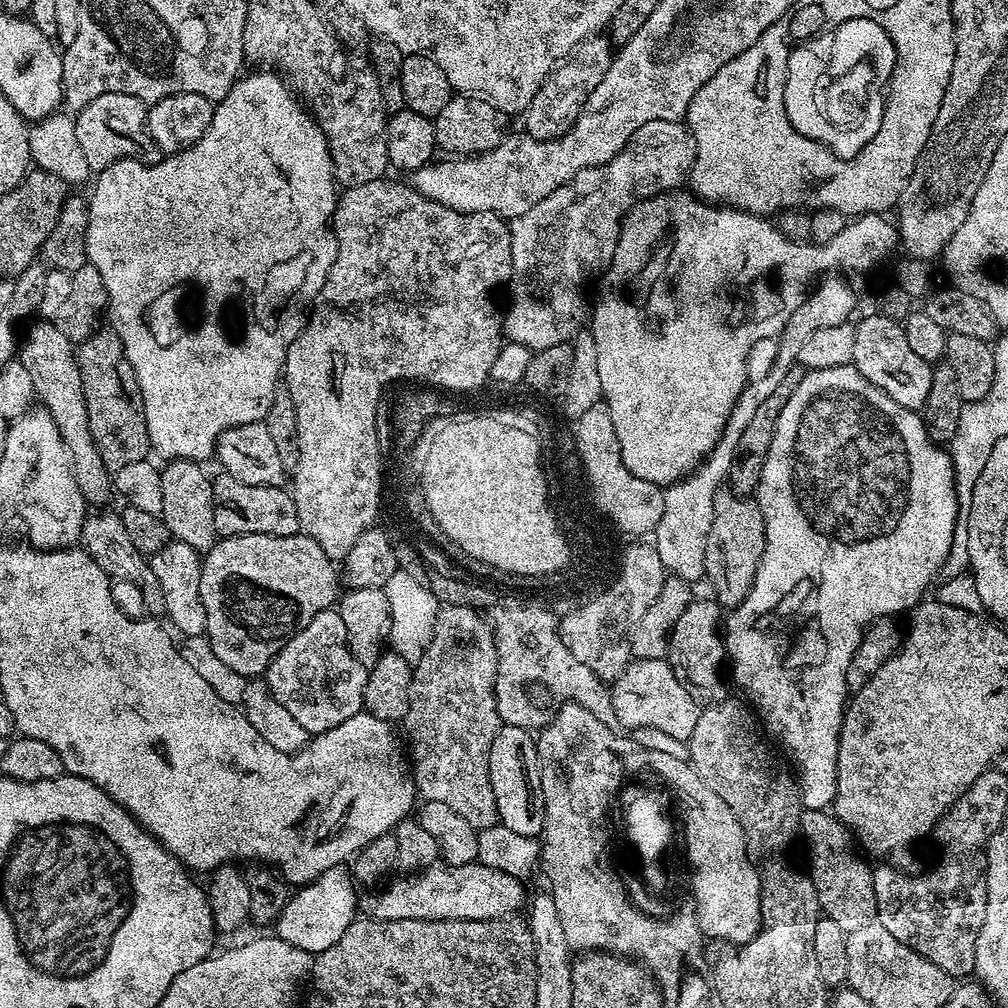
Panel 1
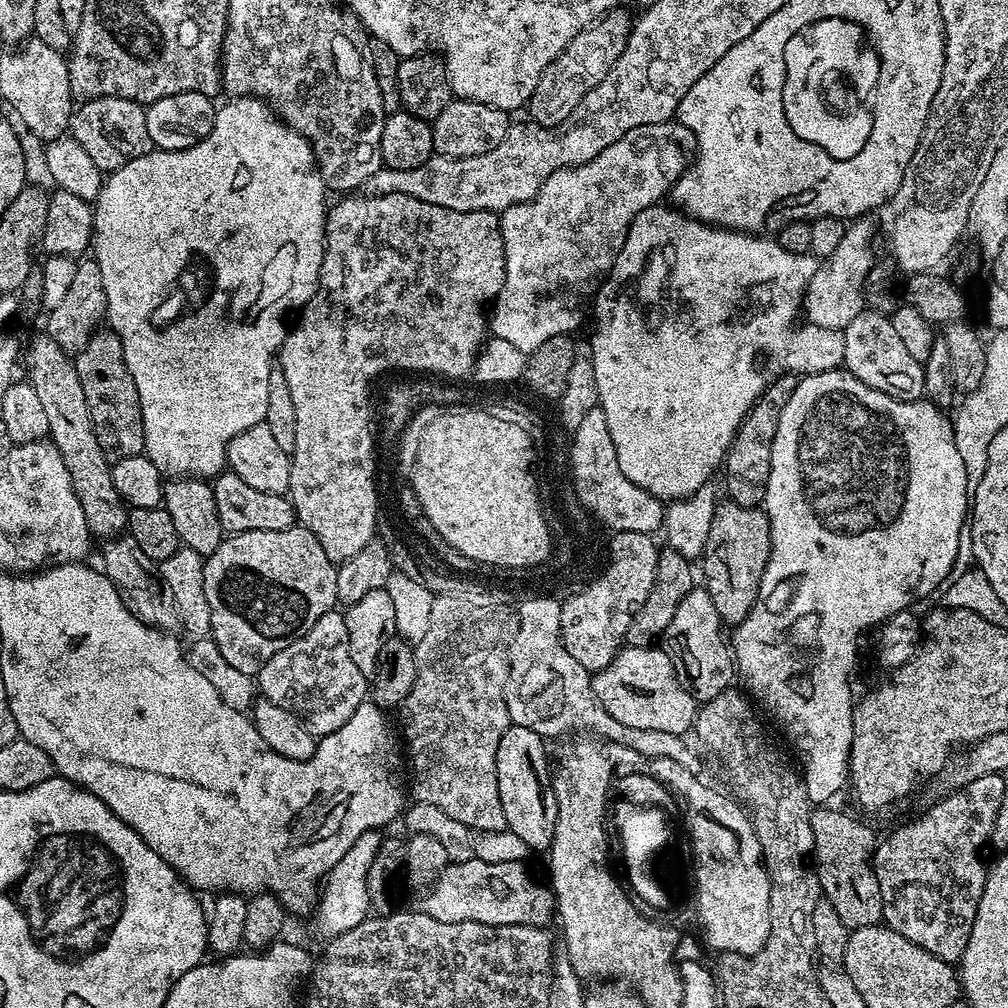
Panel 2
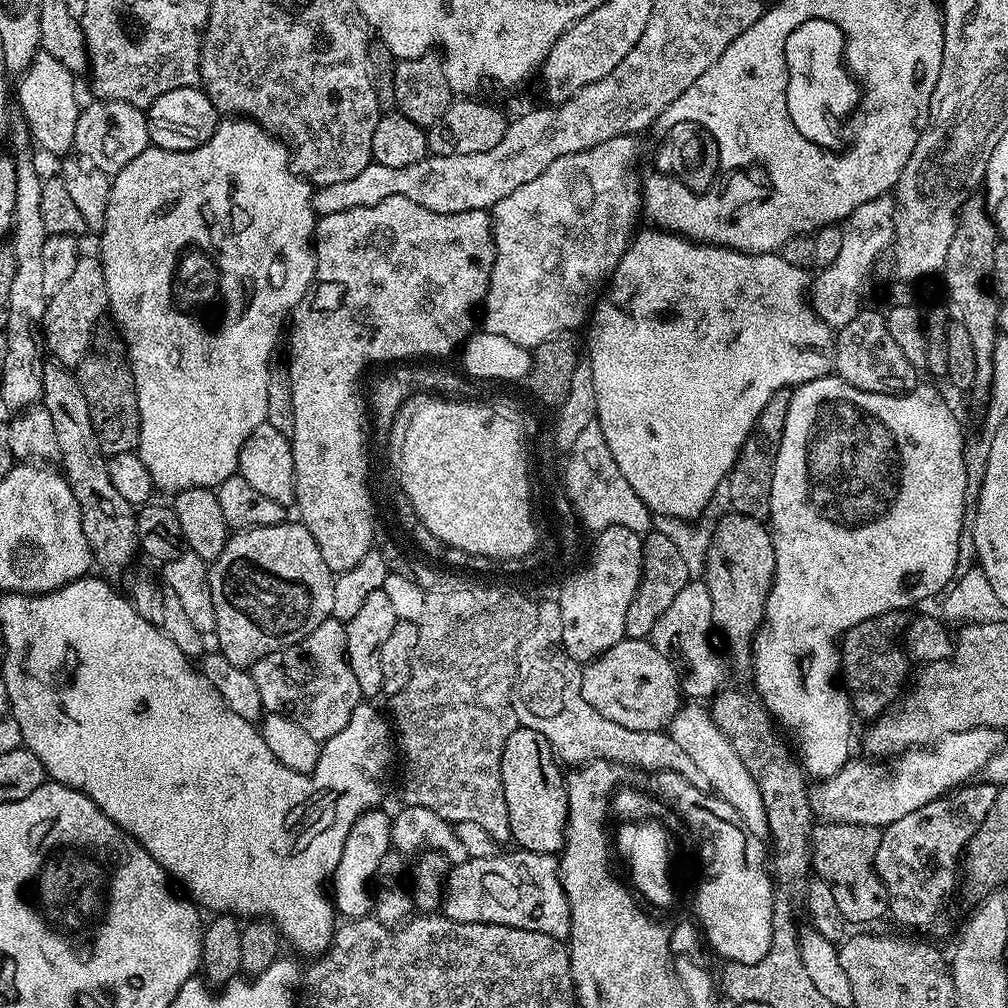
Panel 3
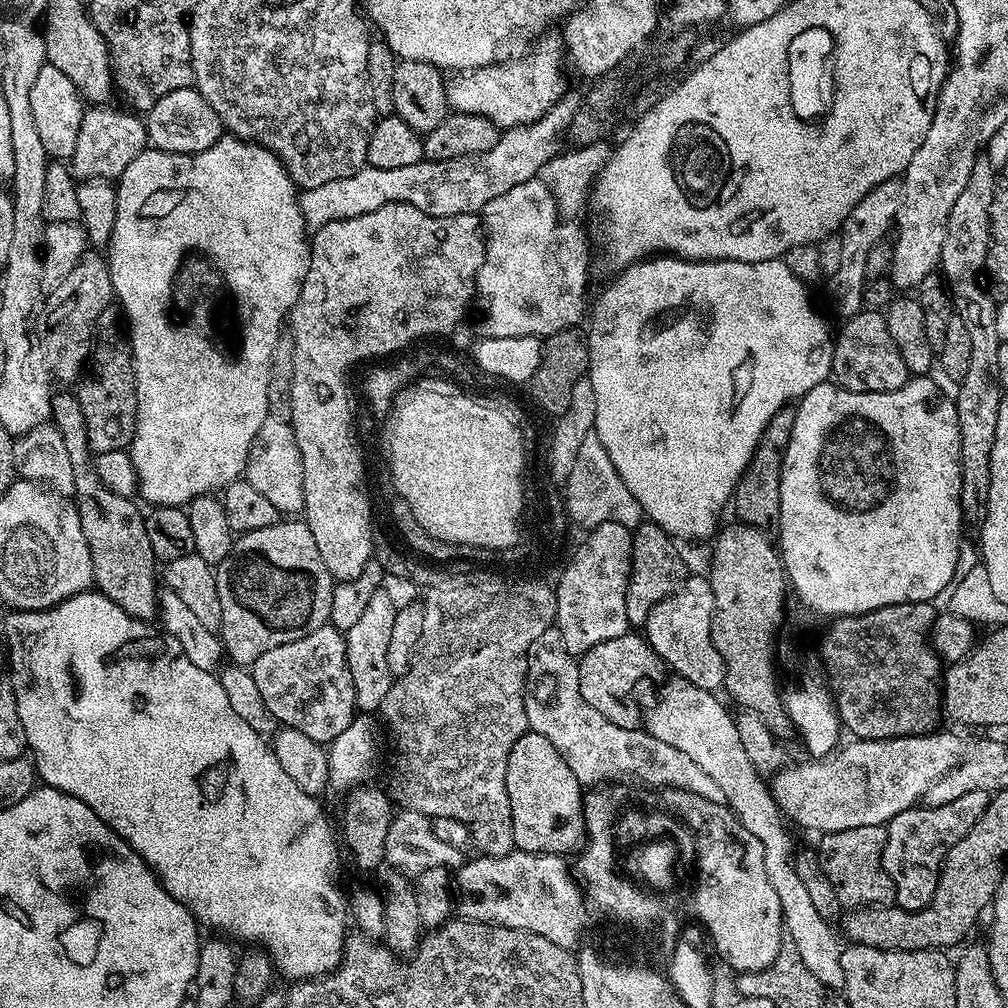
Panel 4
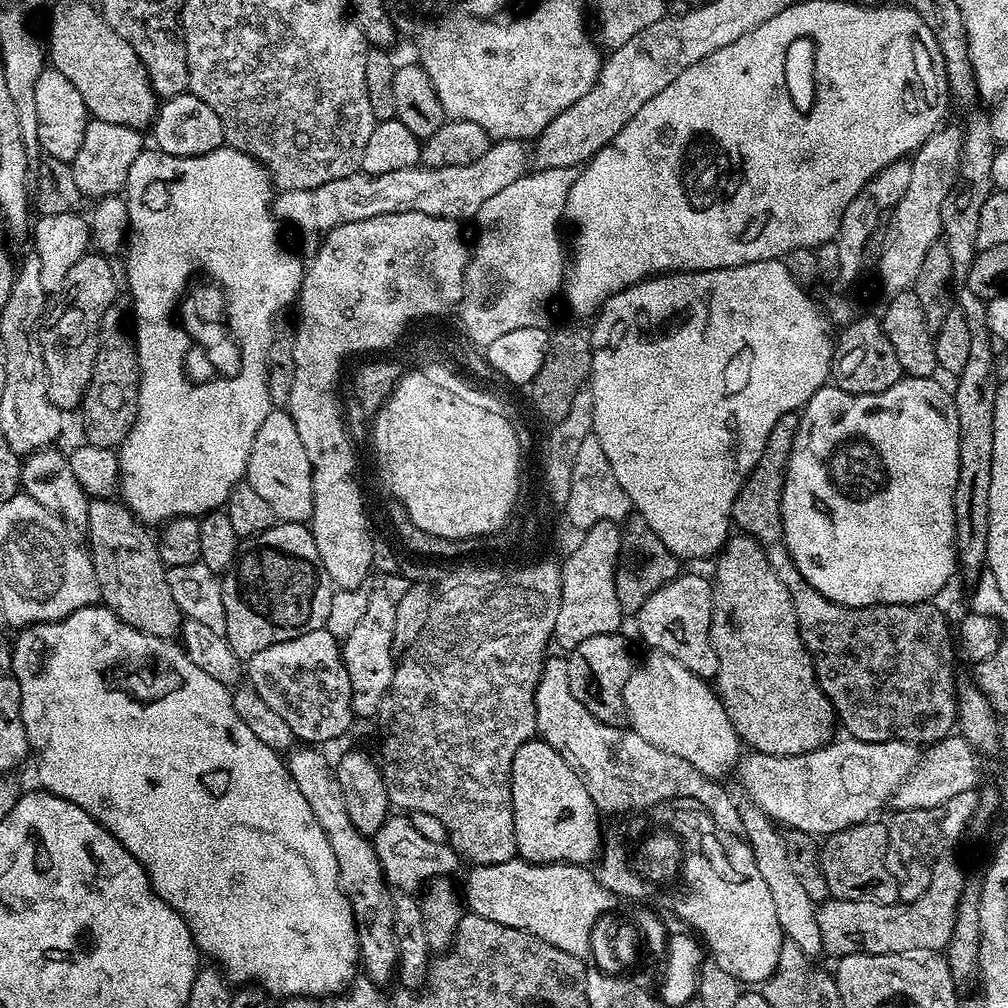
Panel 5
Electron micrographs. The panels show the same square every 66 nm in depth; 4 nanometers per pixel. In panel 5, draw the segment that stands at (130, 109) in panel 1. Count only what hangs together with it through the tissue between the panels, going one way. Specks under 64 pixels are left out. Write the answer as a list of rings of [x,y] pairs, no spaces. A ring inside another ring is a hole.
[[[89,119],[86,138],[82,138],[82,146],[70,162],[74,170],[74,182],[78,185],[81,197],[115,196],[125,191],[130,166],[134,166],[134,158],[138,158],[138,154],[146,148],[140,136],[143,135],[130,126],[120,126],[118,122]]]

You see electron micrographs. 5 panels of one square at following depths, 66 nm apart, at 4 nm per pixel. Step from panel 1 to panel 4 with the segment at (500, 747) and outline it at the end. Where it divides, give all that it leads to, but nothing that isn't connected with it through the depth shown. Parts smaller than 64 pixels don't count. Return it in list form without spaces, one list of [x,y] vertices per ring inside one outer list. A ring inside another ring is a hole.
[[[527,731],[514,742],[510,758],[506,758],[506,794],[510,794],[510,818],[514,822],[514,842],[522,852],[554,852],[557,854],[575,853],[584,843],[584,801],[582,786],[574,778],[574,770],[566,766],[566,758],[554,750],[550,738]]]

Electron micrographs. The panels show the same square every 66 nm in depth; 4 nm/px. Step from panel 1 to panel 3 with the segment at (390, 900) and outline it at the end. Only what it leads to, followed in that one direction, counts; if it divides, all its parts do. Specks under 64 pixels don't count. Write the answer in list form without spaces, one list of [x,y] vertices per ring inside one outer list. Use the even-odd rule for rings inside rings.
[[[501,851],[490,858],[469,858],[466,862],[456,864],[449,871],[448,882],[444,886],[443,915],[449,916],[454,922],[514,926],[522,930],[550,934],[556,940],[567,941],[568,903],[566,902],[566,890],[562,890],[560,881],[559,859],[547,852],[515,851]]]

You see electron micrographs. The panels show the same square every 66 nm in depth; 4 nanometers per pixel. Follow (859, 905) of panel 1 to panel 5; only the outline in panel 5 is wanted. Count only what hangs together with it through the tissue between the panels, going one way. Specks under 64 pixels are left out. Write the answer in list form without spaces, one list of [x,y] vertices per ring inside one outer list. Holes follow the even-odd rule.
[[[879,819],[864,820],[850,826],[823,841],[820,849],[822,874],[826,874],[828,896],[837,900],[854,902],[878,902],[895,904],[900,900],[898,882],[886,867],[886,846],[888,845],[888,825]]]

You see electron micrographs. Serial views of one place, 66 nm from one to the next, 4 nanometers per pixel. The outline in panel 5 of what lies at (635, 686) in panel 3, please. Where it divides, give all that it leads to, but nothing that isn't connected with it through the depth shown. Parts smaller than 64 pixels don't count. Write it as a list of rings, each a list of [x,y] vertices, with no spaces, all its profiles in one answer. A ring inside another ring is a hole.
[[[594,634],[594,638],[586,638],[578,647],[571,649],[566,656],[570,690],[574,690],[574,698],[598,718],[598,722],[623,725],[626,720],[624,711],[624,687],[634,667],[634,659],[628,653],[628,644],[620,634]]]

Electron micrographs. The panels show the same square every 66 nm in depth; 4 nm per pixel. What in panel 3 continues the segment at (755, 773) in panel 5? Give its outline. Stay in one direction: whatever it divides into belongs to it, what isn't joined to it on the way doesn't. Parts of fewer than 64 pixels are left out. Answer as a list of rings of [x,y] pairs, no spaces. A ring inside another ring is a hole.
[[[971,728],[941,736],[931,746],[909,748],[888,763],[849,759],[838,774],[819,781],[811,789],[813,813],[824,822],[850,822],[883,830],[890,822],[898,822],[898,818],[918,810],[918,806],[926,806],[926,802],[979,777],[986,762],[1005,742],[1003,728]]]

